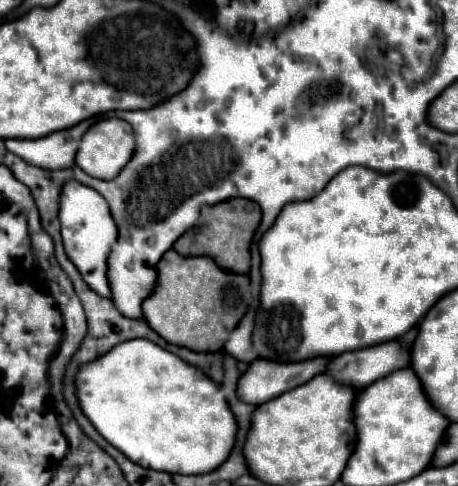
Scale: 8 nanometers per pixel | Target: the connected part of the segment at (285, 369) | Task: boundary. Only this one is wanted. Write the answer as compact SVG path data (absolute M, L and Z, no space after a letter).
M312 358L304 364L276 364L272 360L254 360L238 380L238 396L250 404L264 404L320 374L330 358Z

